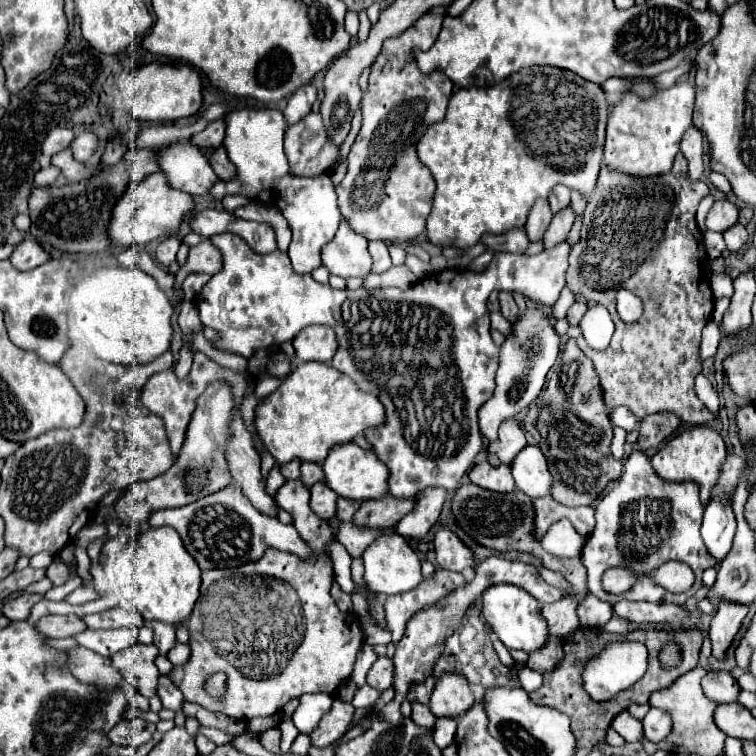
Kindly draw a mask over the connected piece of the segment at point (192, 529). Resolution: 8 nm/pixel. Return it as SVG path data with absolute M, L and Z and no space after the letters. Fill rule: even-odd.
M236 483L222 489L222 493L208 495L196 503L180 509L160 509L150 521L154 527L170 525L182 537L186 551L194 557L200 569L230 569L258 561L266 549L274 547L290 551L300 559L310 559L310 545L298 535L294 525L284 525L276 517L268 517L252 507Z

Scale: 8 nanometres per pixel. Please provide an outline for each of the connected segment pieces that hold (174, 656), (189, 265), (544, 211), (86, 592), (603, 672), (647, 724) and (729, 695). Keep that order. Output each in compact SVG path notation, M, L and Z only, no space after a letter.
M176 643L176 649L172 649L172 653L168 653L168 659L174 665L184 665L190 659L190 647L182 645L182 643Z
M204 239L200 245L190 247L190 255L186 259L186 263L180 267L180 271L176 273L176 283L174 283L174 297L172 297L172 305L174 309L178 309L178 293L182 287L182 281L190 275L190 273L218 273L222 269L222 255L220 251L208 241Z
M536 199L534 207L530 209L530 215L528 215L528 221L526 221L526 231L528 231L528 237L530 241L538 241L544 237L544 231L548 229L552 221L552 211L550 211L550 203L548 199Z
M78 587L70 595L64 597L64 601L72 603L72 605L80 605L80 603L86 603L86 601L92 601L92 599L98 599L98 595L92 587Z
M612 641L604 645L604 649L590 657L582 671L582 687L594 701L608 701L616 693L632 687L644 673L648 663L648 649L638 641Z
M650 707L650 711L644 717L644 737L648 741L662 741L672 729L672 717L670 713L658 709L658 707Z
M710 671L702 681L704 695L716 703L738 703L740 685L728 671Z

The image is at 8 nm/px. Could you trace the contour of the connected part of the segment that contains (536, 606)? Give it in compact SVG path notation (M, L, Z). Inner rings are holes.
M508 583L490 585L482 593L482 615L486 617L490 627L496 631L498 639L508 649L522 649L526 653L532 653L546 643L548 627L546 627L546 619L540 615L540 603L530 593L526 593L516 585L508 585Z

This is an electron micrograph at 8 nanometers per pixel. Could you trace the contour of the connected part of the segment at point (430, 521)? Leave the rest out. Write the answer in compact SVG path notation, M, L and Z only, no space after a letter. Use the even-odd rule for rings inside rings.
M428 487L416 493L416 507L396 525L396 533L404 539L422 539L436 523L446 495L442 487Z

